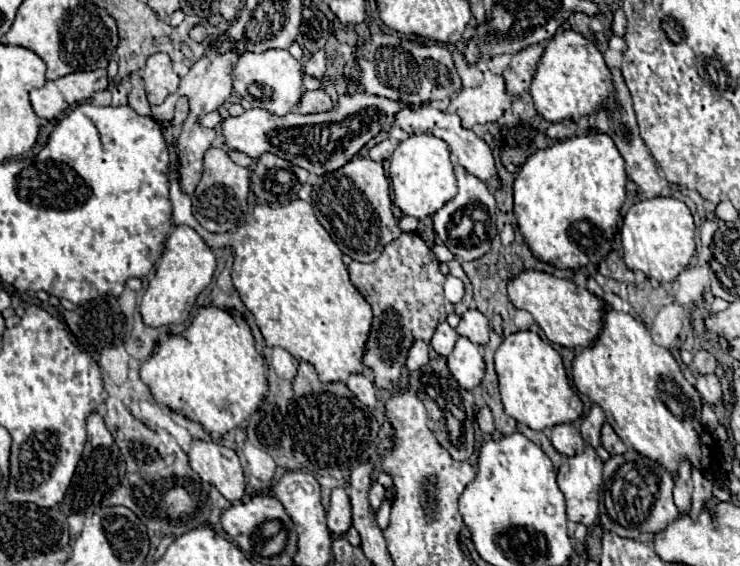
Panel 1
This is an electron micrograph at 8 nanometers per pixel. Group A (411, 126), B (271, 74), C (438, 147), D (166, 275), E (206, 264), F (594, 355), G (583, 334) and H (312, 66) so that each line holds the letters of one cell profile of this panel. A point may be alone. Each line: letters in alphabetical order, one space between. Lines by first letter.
A
B
C
D E
F
G
H

